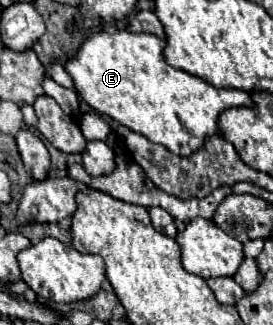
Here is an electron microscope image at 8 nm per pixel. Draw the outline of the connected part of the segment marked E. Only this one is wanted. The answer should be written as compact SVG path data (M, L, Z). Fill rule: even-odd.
M105 30L93 32L83 40L75 56L65 62L65 70L73 78L79 96L93 110L111 116L119 124L143 134L147 140L167 148L175 156L187 156L195 152L199 146L203 146L203 138L207 134L217 134L217 118L223 110L233 106L253 106L251 96L243 90L215 88L199 76L169 66L163 58L163 40L155 34L133 34L127 30L117 30L113 34Z

